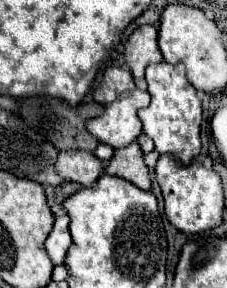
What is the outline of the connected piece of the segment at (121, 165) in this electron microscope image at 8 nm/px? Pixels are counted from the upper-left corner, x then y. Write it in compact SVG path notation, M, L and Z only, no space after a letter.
M132 142L124 148L118 148L108 164L104 164L104 172L110 176L120 176L142 190L150 190L150 174L148 166L142 160L142 150L138 142Z

